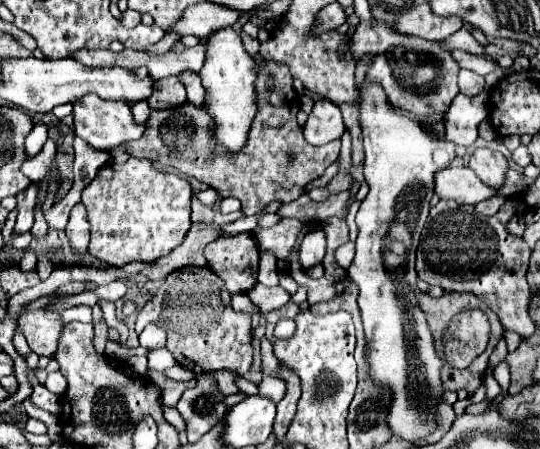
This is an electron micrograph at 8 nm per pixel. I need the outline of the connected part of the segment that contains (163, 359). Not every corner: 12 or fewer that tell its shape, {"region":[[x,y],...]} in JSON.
{"region":[[167,349],[149,351],[149,369],[167,371],[177,361]]}

